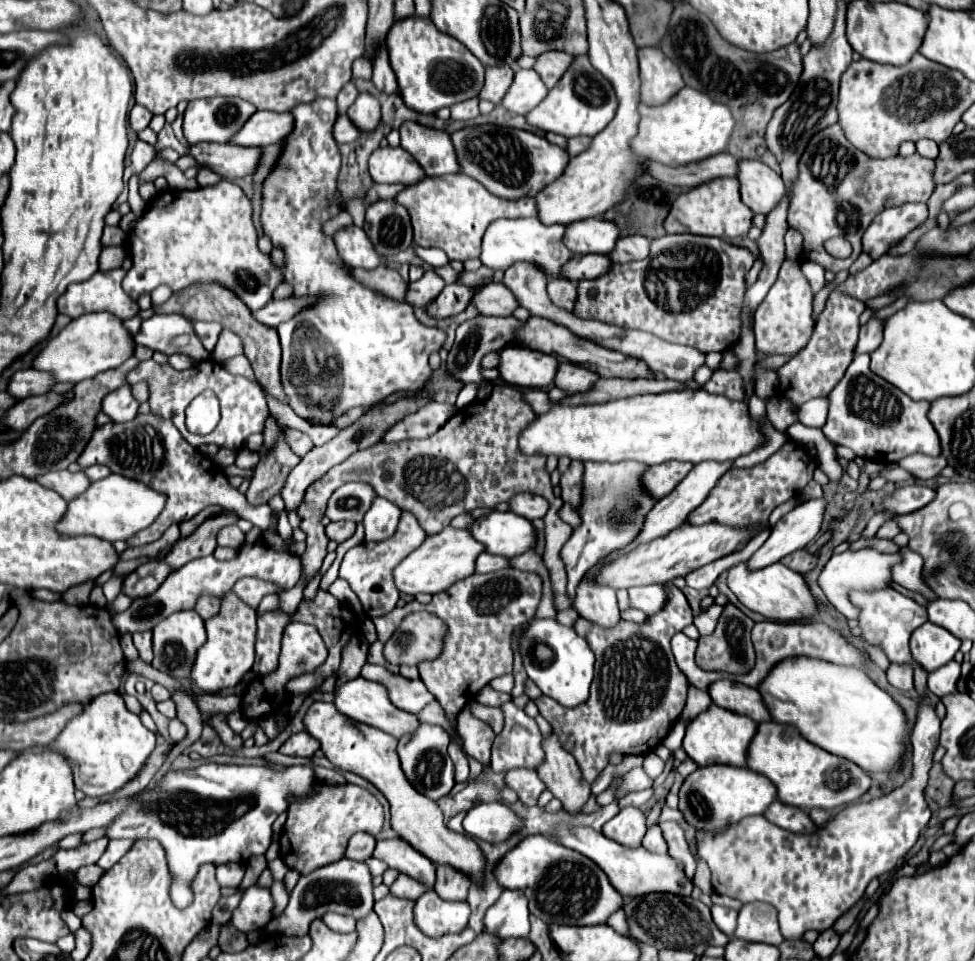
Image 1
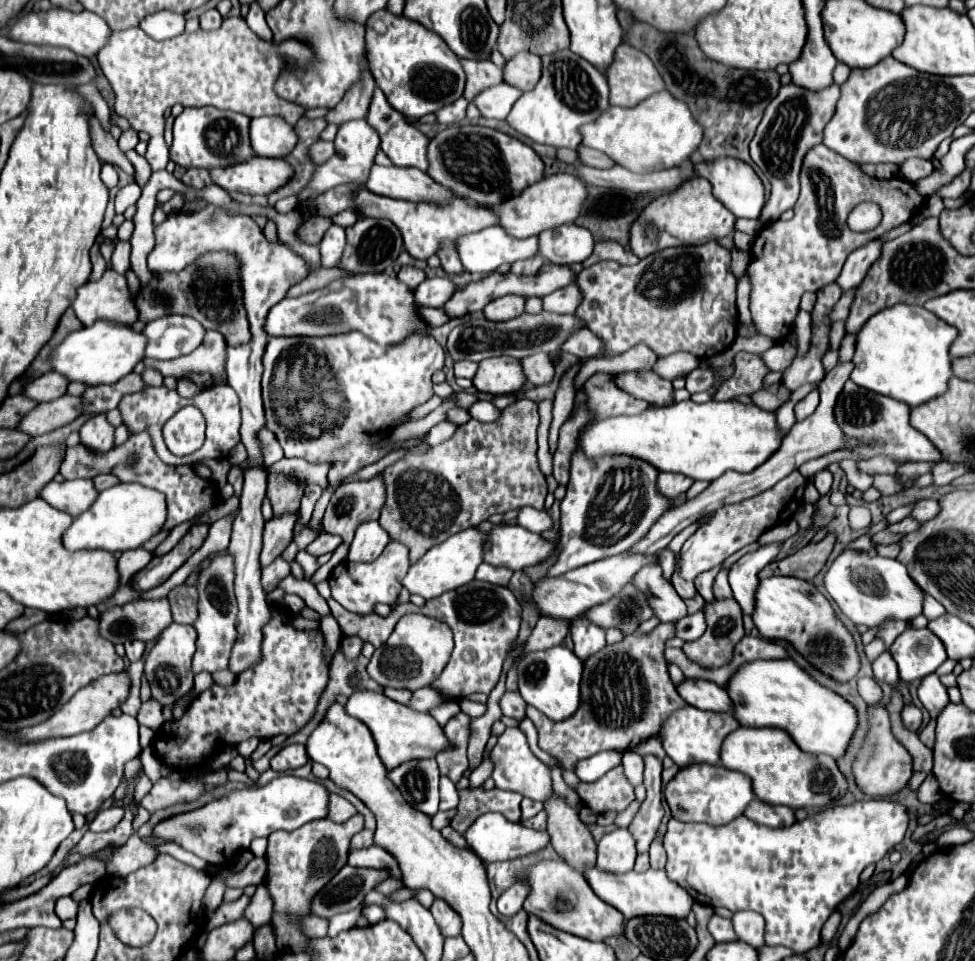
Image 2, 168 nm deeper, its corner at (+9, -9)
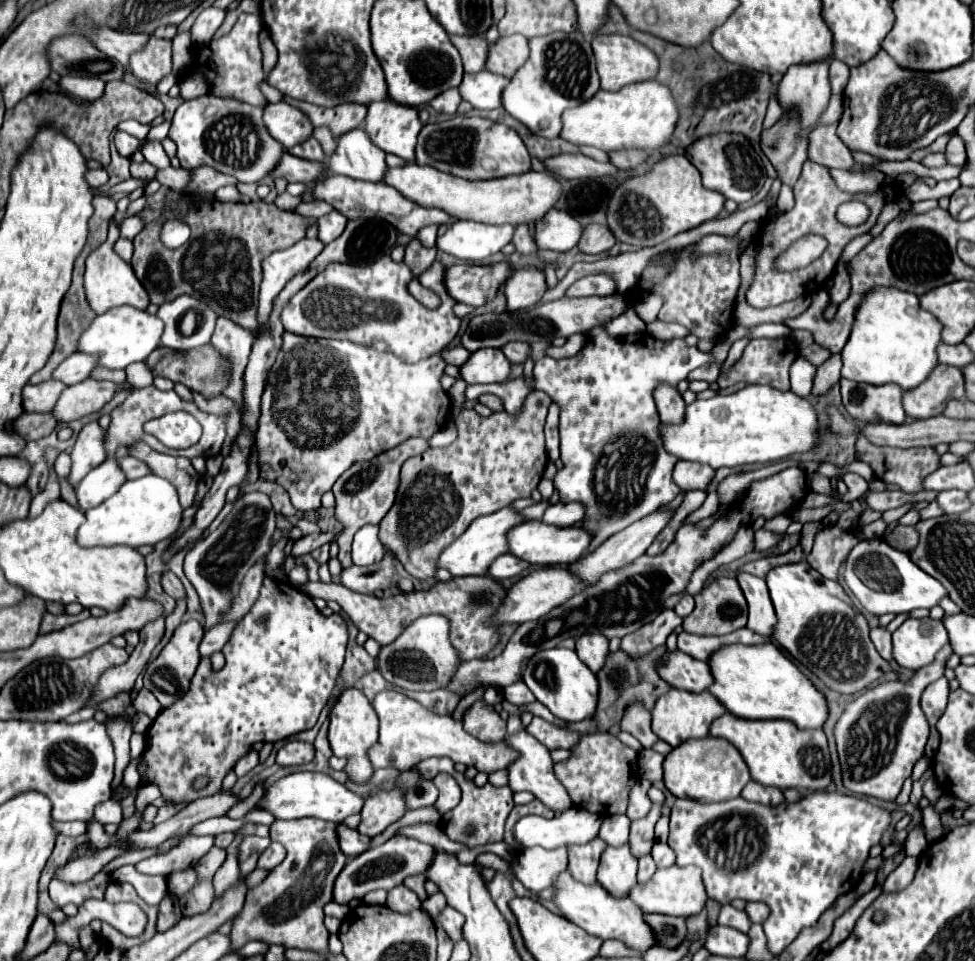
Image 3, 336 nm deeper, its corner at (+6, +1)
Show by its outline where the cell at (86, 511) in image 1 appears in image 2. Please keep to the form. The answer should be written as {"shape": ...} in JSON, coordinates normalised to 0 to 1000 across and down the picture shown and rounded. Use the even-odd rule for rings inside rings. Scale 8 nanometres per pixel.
{"shape":[[[121,503],[101,513],[90,532],[76,538],[74,546],[66,553],[64,565],[70,573],[80,571],[107,571],[107,573],[131,573],[142,571],[148,563],[164,553],[170,542],[170,519],[164,511],[137,503]]]}

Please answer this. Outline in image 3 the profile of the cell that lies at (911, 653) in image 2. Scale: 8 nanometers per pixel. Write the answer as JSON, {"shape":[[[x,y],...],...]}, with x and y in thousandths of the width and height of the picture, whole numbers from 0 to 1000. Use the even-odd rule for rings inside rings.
{"shape":[[[934,642],[916,659],[916,686],[924,694],[941,698],[957,690],[961,677],[971,667],[971,655],[965,646]]]}

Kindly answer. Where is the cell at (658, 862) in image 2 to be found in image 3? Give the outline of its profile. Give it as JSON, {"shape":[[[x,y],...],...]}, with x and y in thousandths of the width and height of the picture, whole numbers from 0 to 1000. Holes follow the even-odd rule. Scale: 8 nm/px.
{"shape":[[[672,877],[670,886],[668,886],[670,896],[674,898],[674,902],[688,902],[692,898],[692,888],[686,883],[684,877]]]}

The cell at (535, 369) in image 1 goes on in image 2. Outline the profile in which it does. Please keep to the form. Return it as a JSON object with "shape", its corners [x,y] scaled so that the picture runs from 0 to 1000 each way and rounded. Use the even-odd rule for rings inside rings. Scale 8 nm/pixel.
{"shape":[[[505,371],[492,376],[490,388],[484,399],[490,407],[505,411],[521,411],[533,407],[539,401],[539,390],[533,382],[533,374]]]}

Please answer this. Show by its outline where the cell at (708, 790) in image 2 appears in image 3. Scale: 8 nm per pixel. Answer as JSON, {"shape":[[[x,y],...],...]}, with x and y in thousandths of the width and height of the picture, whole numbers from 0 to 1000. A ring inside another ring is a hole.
{"shape":[[[723,767],[721,771],[705,771],[705,775],[694,775],[680,792],[680,809],[682,819],[692,829],[705,829],[719,836],[754,831],[766,813],[770,813],[768,800],[762,788],[756,784],[754,775],[737,767]]]}

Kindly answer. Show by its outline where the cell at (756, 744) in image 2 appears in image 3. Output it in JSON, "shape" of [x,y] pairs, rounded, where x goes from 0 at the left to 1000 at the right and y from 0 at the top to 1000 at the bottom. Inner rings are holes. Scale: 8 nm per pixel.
{"shape":[[[744,742],[729,754],[729,765],[750,771],[762,786],[770,811],[781,817],[791,817],[799,821],[824,819],[830,823],[844,823],[852,815],[852,794],[848,767],[844,759],[819,759],[811,750],[768,750]]]}

